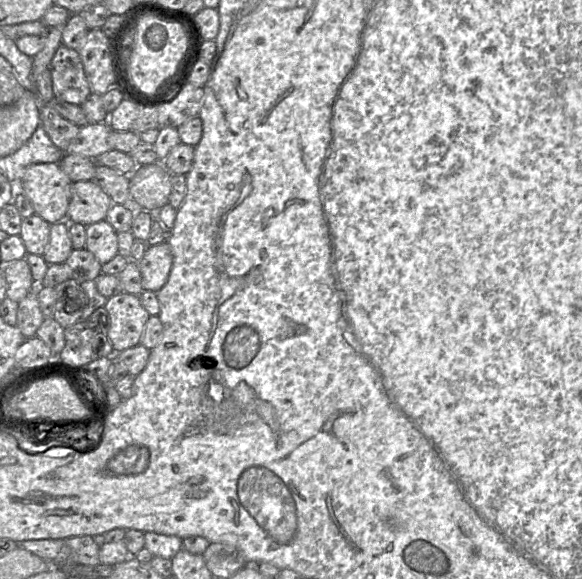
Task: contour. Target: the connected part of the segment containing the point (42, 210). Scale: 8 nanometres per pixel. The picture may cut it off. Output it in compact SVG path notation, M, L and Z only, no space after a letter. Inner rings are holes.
M59 163L28 166L17 184L30 200L34 212L50 224L66 220L72 181Z

